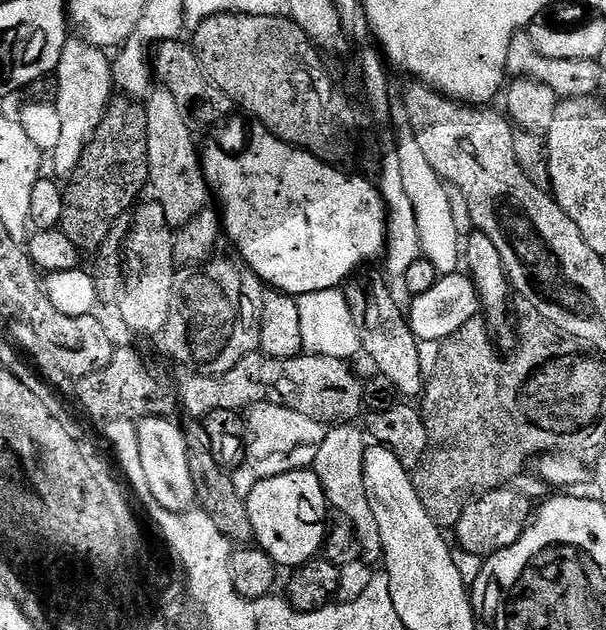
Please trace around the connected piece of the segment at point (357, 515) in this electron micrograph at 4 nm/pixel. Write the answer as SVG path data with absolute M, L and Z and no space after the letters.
M337 424L332 428L326 429L325 439L319 448L319 456L313 461L312 469L317 471L319 480L325 489L325 496L329 499L332 509L340 512L343 504L347 506L347 512L343 515L347 520L351 520L351 524L357 532L357 537L361 541L362 551L366 555L381 554L381 537L379 536L379 524L375 524L375 512L371 512L371 504L365 498L365 481L363 480L363 460L367 449L367 438L360 429L356 430L356 425L353 424Z

